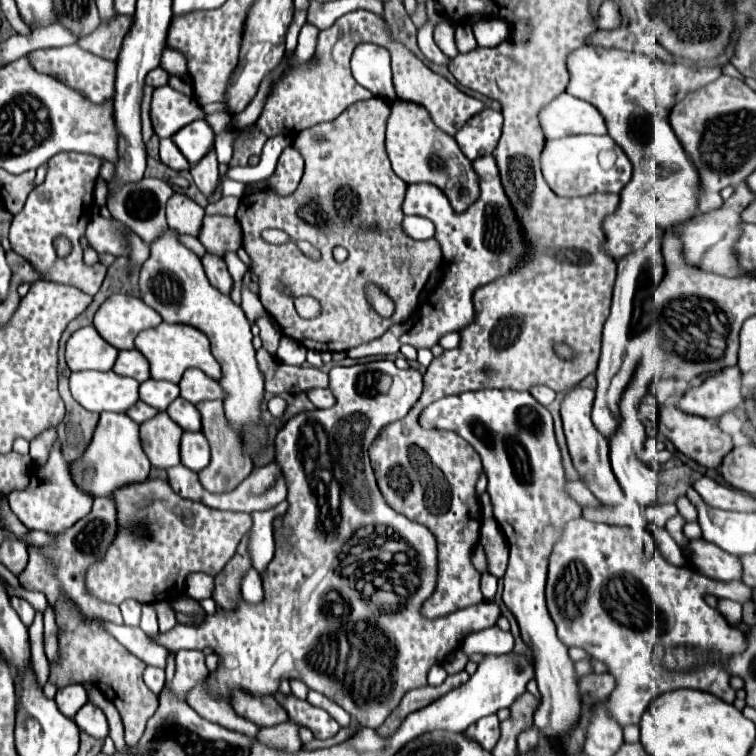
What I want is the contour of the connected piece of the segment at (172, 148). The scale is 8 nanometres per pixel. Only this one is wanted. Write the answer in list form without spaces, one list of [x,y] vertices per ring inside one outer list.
[[[170,138],[160,140],[160,160],[162,160],[162,164],[166,164],[168,168],[172,168],[176,172],[190,168],[190,164],[186,162],[182,152],[176,148],[176,144]]]

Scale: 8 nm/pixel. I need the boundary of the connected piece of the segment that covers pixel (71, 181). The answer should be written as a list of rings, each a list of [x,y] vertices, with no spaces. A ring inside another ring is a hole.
[[[61,152],[46,162],[46,178],[40,186],[36,186],[24,204],[24,208],[14,216],[10,224],[10,246],[16,254],[20,254],[26,262],[34,266],[34,270],[42,276],[42,280],[52,280],[58,284],[70,284],[90,296],[94,296],[106,276],[106,266],[100,262],[88,266],[82,260],[80,238],[90,222],[92,200],[94,200],[94,182],[98,178],[102,160],[90,154]],[[66,236],[72,242],[72,252],[66,258],[58,258],[54,252],[54,238]]]

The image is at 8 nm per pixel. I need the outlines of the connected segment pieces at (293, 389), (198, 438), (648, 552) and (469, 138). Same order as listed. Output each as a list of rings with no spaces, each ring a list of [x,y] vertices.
[[[264,348],[256,352],[258,368],[264,374],[264,390],[270,394],[298,394],[310,388],[327,388],[329,376],[314,367],[297,367],[282,364],[272,358]]]
[[[184,432],[180,440],[180,458],[186,468],[200,472],[210,462],[210,446],[202,432]]]
[[[584,518],[570,520],[564,526],[560,540],[554,544],[548,558],[548,580],[546,580],[546,606],[556,624],[558,638],[566,646],[584,648],[590,658],[604,662],[610,668],[610,674],[616,676],[618,686],[606,700],[606,706],[620,726],[638,724],[642,718],[642,712],[648,708],[648,704],[654,698],[670,690],[678,690],[678,688],[704,690],[732,704],[736,698],[736,692],[730,686],[730,676],[722,668],[710,664],[706,668],[700,668],[698,672],[672,676],[654,660],[654,648],[656,646],[668,648],[668,646],[678,646],[678,644],[696,646],[696,648],[724,648],[724,650],[718,650],[718,654],[724,658],[728,658],[730,654],[742,652],[746,646],[744,634],[732,628],[718,610],[710,608],[704,602],[704,596],[712,594],[716,598],[728,598],[728,600],[736,600],[744,604],[750,600],[752,588],[748,588],[742,582],[710,580],[710,578],[704,578],[702,574],[696,574],[694,570],[686,566],[682,568],[672,566],[662,558],[656,546],[624,544],[624,536],[630,536],[628,528],[596,524]]]
[[[484,108],[454,134],[454,140],[468,160],[476,160],[478,156],[488,156],[494,152],[500,140],[500,132],[502,114],[498,110]]]

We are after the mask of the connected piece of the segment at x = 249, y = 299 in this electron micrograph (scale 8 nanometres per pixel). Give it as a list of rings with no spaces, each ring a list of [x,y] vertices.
[[[242,284],[241,288],[240,306],[242,306],[242,310],[251,324],[254,324],[256,320],[266,312],[264,306],[260,304],[258,296],[256,296],[256,294],[254,294],[254,292],[244,284]]]

